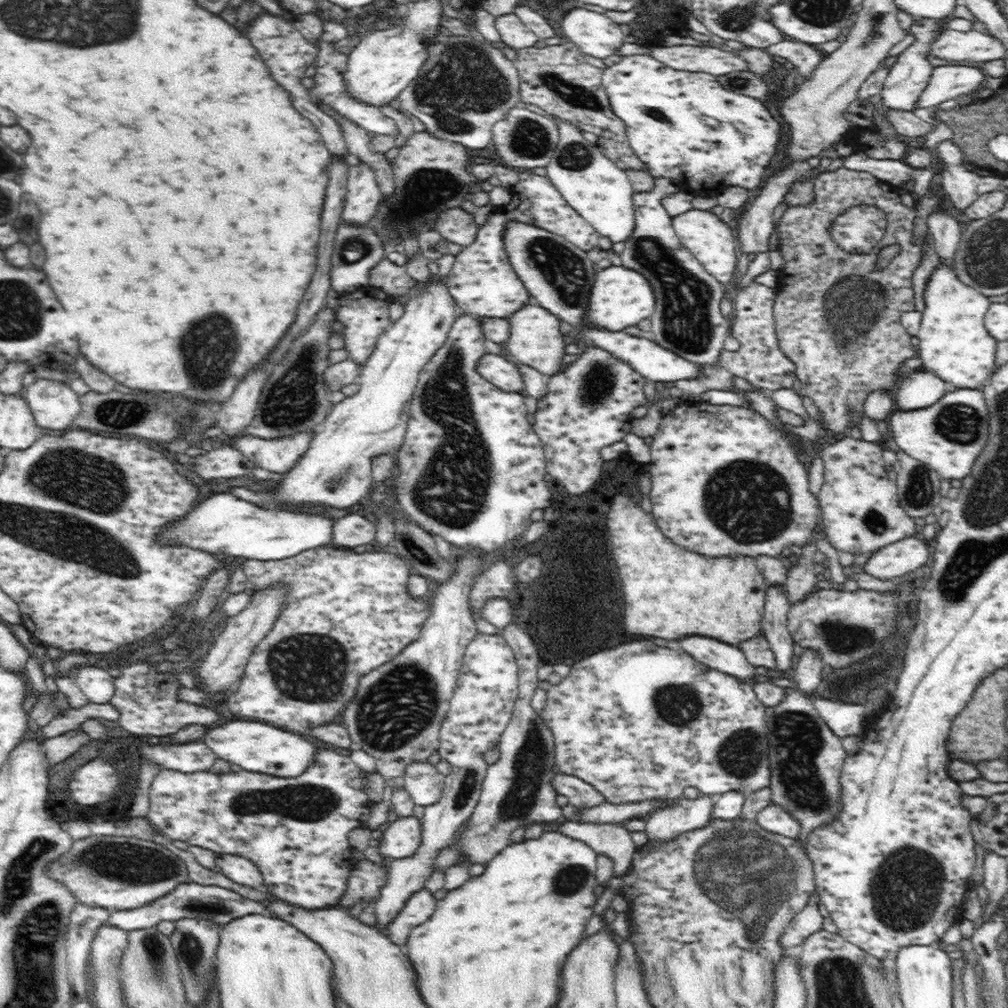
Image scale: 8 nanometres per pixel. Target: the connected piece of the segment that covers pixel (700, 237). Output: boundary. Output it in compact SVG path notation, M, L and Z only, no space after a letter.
M692 208L684 214L674 216L672 224L681 244L696 257L705 272L711 274L716 281L720 282L720 285L725 285L731 278L734 278L734 274L737 273L736 251L738 240L734 229L732 229L733 224L721 221L714 211L698 208Z

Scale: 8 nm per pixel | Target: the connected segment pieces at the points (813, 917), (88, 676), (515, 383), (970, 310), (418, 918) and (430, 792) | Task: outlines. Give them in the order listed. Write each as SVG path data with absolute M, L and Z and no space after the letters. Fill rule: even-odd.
M814 892L809 896L807 903L796 913L796 916L792 917L780 938L782 950L787 950L788 946L796 946L796 944L804 942L808 935L820 931L824 920L818 909L820 903L819 894Z
M84 666L78 669L74 679L89 702L94 704L110 703L114 696L114 677L106 669Z
M503 353L499 355L484 354L480 362L476 364L476 370L491 384L505 392L523 393L525 385L522 373L513 361L510 361Z
M941 262L928 278L924 290L926 306L922 313L922 324L917 335L920 344L916 347L922 366L919 370L931 371L944 383L950 382L956 388L970 388L977 390L988 384L990 374L996 371L997 341L987 332L985 317L990 304L988 297L980 294L974 287L964 284L954 271L954 267Z
M428 889L414 892L398 912L398 916L388 924L387 936L397 946L408 943L412 929L420 926L430 918L436 908L437 900Z
M428 761L412 762L407 767L403 788L414 804L428 808L438 803L443 798L444 787L445 776Z

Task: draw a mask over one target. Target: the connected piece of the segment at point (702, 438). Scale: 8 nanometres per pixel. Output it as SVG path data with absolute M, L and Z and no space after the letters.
M704 401L680 402L674 410L662 416L658 430L652 435L650 442L650 476L652 476L652 490L650 514L656 521L661 534L674 544L701 554L702 556L776 556L788 546L806 546L808 542L816 540L816 528L822 528L822 508L818 506L816 496L810 492L808 486L808 472L802 462L798 460L790 442L776 426L769 424L763 416L753 412L751 408L731 405L712 405Z

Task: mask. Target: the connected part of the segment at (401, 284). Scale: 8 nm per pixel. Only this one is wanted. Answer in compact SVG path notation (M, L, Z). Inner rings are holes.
M384 257L368 274L368 284L381 288L385 293L397 299L410 294L416 286L416 281L403 266L394 264Z

